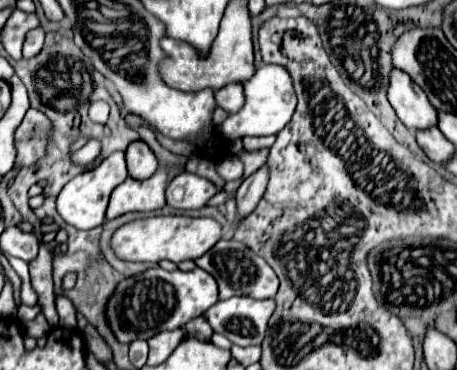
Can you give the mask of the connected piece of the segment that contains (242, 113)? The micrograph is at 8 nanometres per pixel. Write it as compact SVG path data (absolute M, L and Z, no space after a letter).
M264 63L260 69L256 69L254 77L244 83L244 93L246 93L244 107L222 123L224 137L236 139L236 137L244 137L244 135L256 135L256 137L276 135L280 129L284 129L292 121L298 99L296 99L290 71L284 65Z

